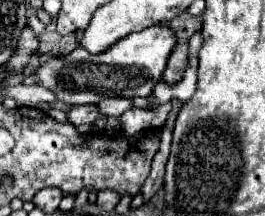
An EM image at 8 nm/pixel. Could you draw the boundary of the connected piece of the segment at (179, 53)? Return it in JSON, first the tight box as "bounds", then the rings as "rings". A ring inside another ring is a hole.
{"bounds":[162,45,188,85],"rings":[[[176,45],[170,53],[168,65],[166,65],[164,75],[162,75],[162,81],[166,85],[176,85],[182,79],[184,69],[186,69],[186,59],[188,59],[188,47],[186,45]]]}

